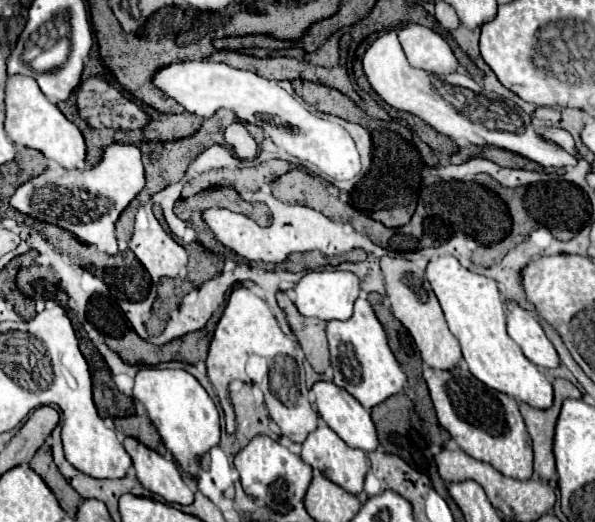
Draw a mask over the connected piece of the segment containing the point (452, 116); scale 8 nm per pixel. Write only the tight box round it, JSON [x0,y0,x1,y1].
[362,31,578,167]

